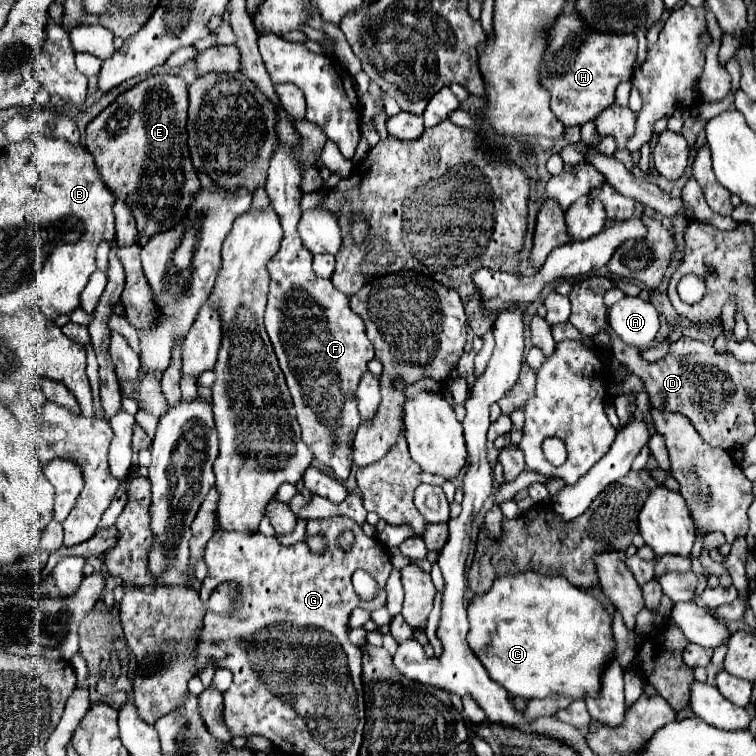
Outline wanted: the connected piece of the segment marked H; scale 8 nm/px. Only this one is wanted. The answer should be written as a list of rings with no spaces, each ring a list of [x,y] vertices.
[[[575,12],[561,14],[551,28],[549,48],[541,64],[541,84],[551,92],[551,110],[565,126],[581,126],[595,120],[615,102],[615,88],[623,80],[631,80],[637,60],[635,36],[609,36],[587,32]]]

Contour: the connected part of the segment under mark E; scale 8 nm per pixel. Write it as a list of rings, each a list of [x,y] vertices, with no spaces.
[[[159,74],[151,76],[127,92],[119,94],[93,122],[87,126],[85,148],[95,158],[97,172],[101,174],[107,188],[121,200],[125,200],[137,220],[137,230],[141,234],[153,236],[157,232],[169,230],[179,222],[185,210],[191,206],[193,192],[201,186],[193,162],[189,160],[187,146],[187,84],[179,76]]]

